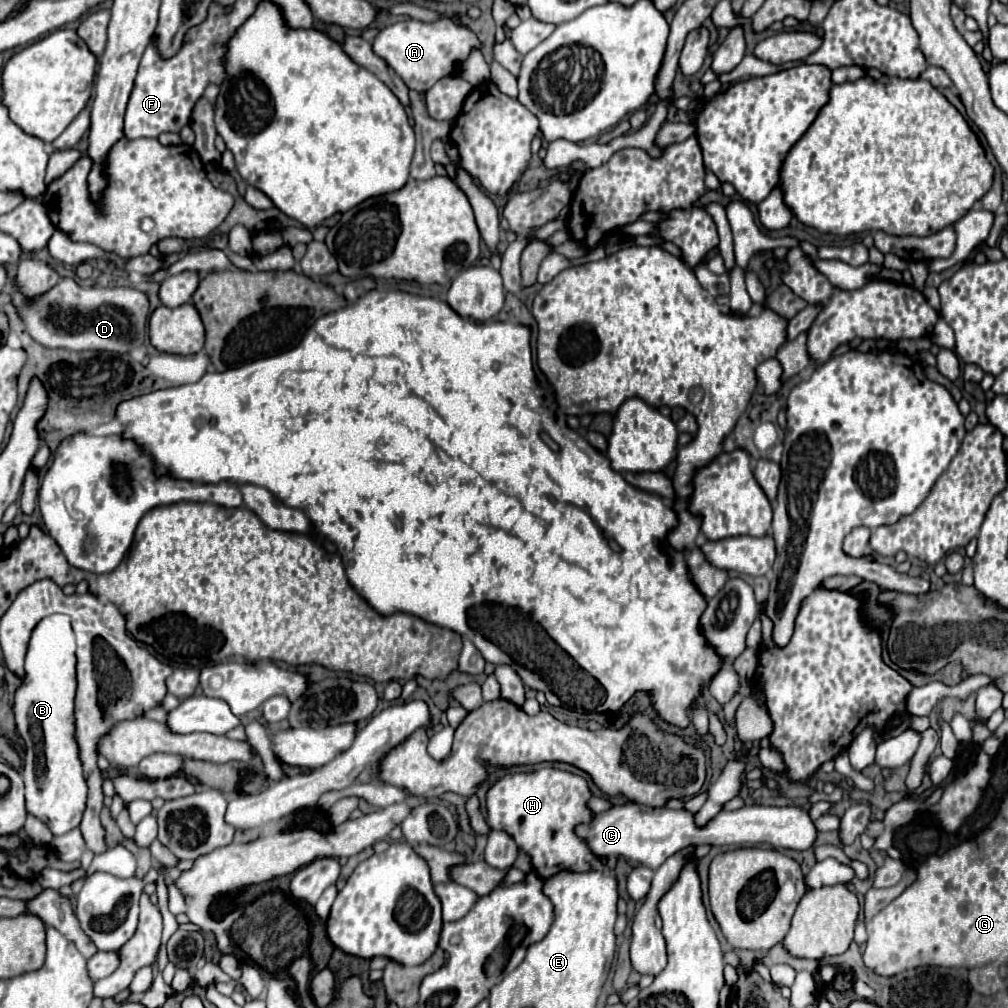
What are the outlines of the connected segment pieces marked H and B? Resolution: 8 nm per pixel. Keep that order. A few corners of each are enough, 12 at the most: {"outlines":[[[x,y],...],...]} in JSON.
{"outlines":[[[508,774],[486,794],[544,880],[598,858],[574,826],[592,818],[584,778]],[[70,618],[32,632],[14,716],[28,814],[74,830],[86,780],[74,742]]]}

